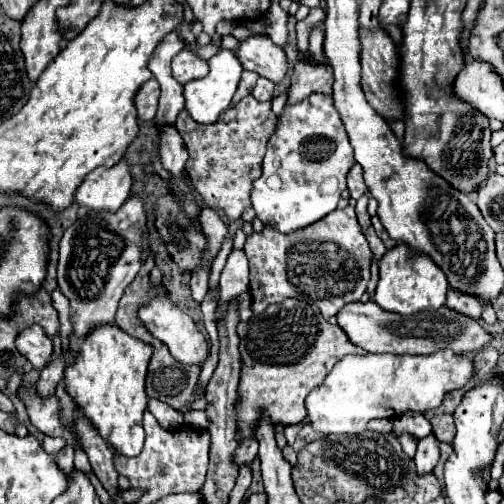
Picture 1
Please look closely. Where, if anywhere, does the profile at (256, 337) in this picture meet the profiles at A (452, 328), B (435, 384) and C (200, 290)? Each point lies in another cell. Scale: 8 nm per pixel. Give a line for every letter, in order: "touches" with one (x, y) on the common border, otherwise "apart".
A: touches (349, 339)
B: touches (325, 377)
C: apart

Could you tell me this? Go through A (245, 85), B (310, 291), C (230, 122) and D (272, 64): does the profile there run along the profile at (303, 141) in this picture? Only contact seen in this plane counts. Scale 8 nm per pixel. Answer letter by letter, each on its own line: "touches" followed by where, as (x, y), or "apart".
A: apart
B: touches (299, 229)
C: touches (262, 160)
D: apart

